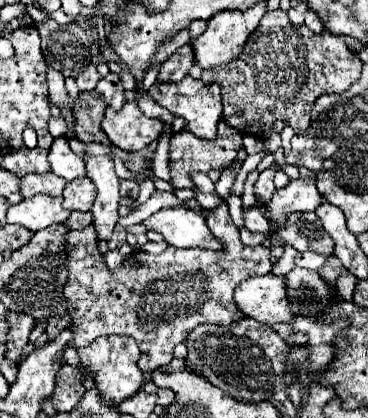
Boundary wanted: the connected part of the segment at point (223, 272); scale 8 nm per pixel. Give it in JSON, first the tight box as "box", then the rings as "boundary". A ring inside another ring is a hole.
{"box":[63,202,271,372],"boundary":[[[225,202],[215,208],[207,224],[221,240],[221,250],[213,252],[167,246],[167,250],[159,256],[135,250],[117,270],[109,270],[105,266],[103,256],[97,250],[93,226],[71,230],[67,234],[69,280],[63,290],[63,298],[69,302],[67,312],[71,314],[71,344],[81,348],[99,336],[127,334],[139,344],[139,368],[143,372],[153,372],[173,360],[175,344],[185,342],[189,332],[199,324],[211,322],[229,326],[243,320],[245,316],[237,308],[233,292],[249,276],[271,272],[271,250],[267,252],[265,246],[251,248],[239,240],[239,230],[233,226]]]}

